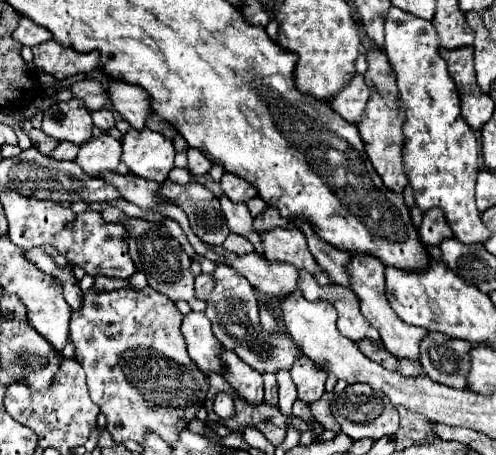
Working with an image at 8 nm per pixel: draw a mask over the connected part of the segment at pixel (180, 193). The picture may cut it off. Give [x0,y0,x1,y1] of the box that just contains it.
[161,180,229,246]

